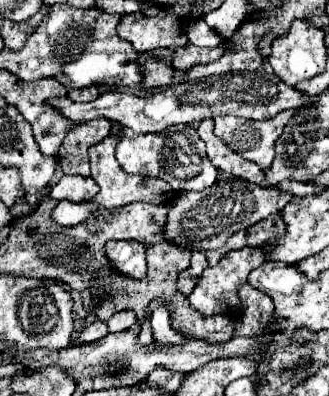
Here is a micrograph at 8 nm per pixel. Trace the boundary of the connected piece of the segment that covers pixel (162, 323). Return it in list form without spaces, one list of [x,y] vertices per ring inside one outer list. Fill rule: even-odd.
[[[157,308],[153,312],[151,326],[153,326],[153,340],[157,340],[159,344],[179,344],[181,342],[181,334],[171,328],[171,320],[165,308]]]

